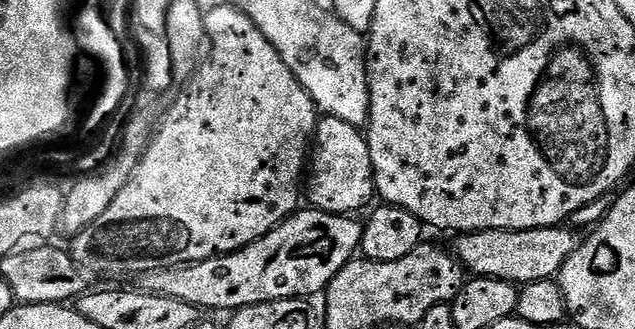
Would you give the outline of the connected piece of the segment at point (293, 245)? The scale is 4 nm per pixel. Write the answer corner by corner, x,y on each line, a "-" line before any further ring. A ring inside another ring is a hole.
296,210
284,223
239,251
230,251
228,255
217,255
200,263
153,269
134,276
134,290
157,297
173,297
204,312
226,313
278,299
322,296
339,270
356,258
363,242
363,223
350,215
303,210

